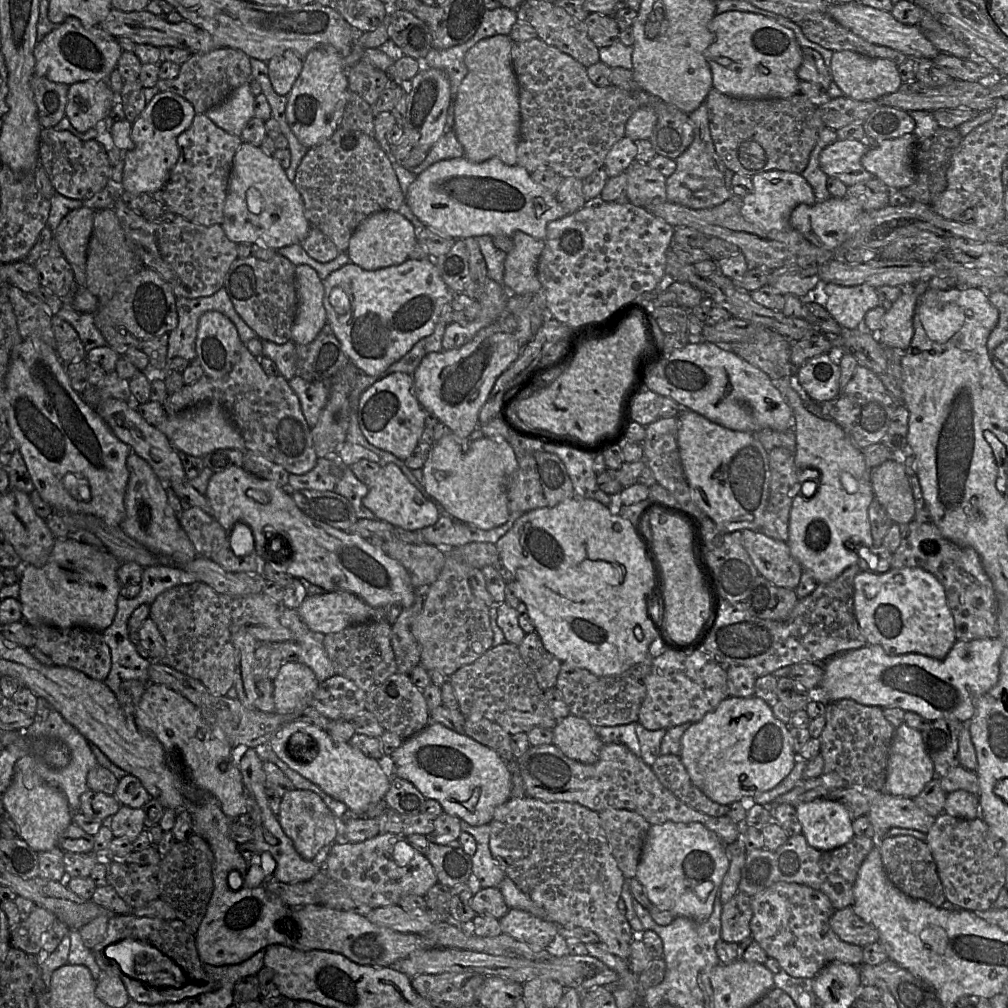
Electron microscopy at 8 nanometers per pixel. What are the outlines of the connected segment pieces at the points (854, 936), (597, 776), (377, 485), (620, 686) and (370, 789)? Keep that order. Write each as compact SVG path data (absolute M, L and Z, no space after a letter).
M852 907L837 909L830 918L830 927L844 942L861 947L879 941L879 932L855 914Z
M604 744L598 760L593 764L583 764L570 759L555 745L530 746L519 758L518 764L523 778L526 796L545 802L563 801L577 803L593 811L600 812L607 808L626 809L643 816L651 825L665 822L690 823L698 822L714 832L727 846L740 838L740 825L727 815L712 817L701 813L679 800L670 790L664 787L651 769L640 757L636 756L623 744Z
M393 463L383 464L373 486L368 487L369 491L363 498L363 504L373 512L377 520L394 527L416 531L432 526L440 517L435 505L411 484L401 469Z
M647 653L644 661L610 677L597 676L586 669L562 663L555 688L561 692L570 714L586 719L593 727L636 723L646 695L645 678L656 657Z
M298 722L285 726L271 738L269 745L291 769L358 815L364 815L369 807L383 800L390 787L378 760L368 757L350 742L335 740L329 732L314 725Z

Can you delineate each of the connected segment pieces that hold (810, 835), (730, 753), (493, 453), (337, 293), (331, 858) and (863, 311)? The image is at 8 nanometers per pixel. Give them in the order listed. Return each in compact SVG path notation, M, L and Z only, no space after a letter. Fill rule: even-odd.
M827 799L803 802L796 807L802 834L818 850L832 850L848 843L855 835L853 819L841 803Z
M758 696L722 700L714 711L693 723L681 738L680 759L693 784L712 801L729 805L778 785L797 761L789 727Z
M450 432L432 445L422 467L423 486L451 517L490 530L509 519L507 490L517 466L515 452L506 439L483 436L469 441Z
M409 258L395 266L365 270L348 263L323 281L327 323L360 372L380 376L421 339L431 335L455 293L441 278L433 258Z
M380 833L362 842L348 842L338 838L325 851L324 865L330 875L342 885L356 901L372 909L398 904L407 894L424 897L438 882L437 875L425 855L416 850L406 836Z
M822 284L821 294L825 308L844 330L863 326L867 312L880 306L877 289L868 284Z

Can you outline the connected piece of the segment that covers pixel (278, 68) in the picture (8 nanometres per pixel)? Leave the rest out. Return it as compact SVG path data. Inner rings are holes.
M292 50L272 57L268 62L268 75L275 92L288 96L303 67L303 58Z

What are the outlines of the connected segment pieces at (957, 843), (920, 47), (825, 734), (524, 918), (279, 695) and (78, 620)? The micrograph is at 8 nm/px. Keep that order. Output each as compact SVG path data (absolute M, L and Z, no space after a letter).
M942 813L927 832L926 843L937 864L946 901L969 911L992 908L1006 882L1006 863L983 818L966 819Z
M859 1L832 4L829 7L829 15L840 25L867 42L892 48L905 54L907 57L934 59L940 53L926 38L920 26L900 23L890 12L865 6Z
M851 699L826 702L826 724L819 737L823 773L834 777L835 788L866 786L884 791L887 762L895 727L883 715L883 708Z
M510 908L499 921L503 933L528 944L535 951L546 948L554 940L559 928L553 921L515 908Z
M301 662L284 663L272 682L277 714L286 714L309 706L319 686L312 669Z
M69 536L56 539L48 562L42 567L23 564L19 572L19 596L23 621L31 626L54 625L67 628L74 625L89 626L100 631L108 628L114 620L120 585L117 571L121 565L119 559L105 550L94 548Z

